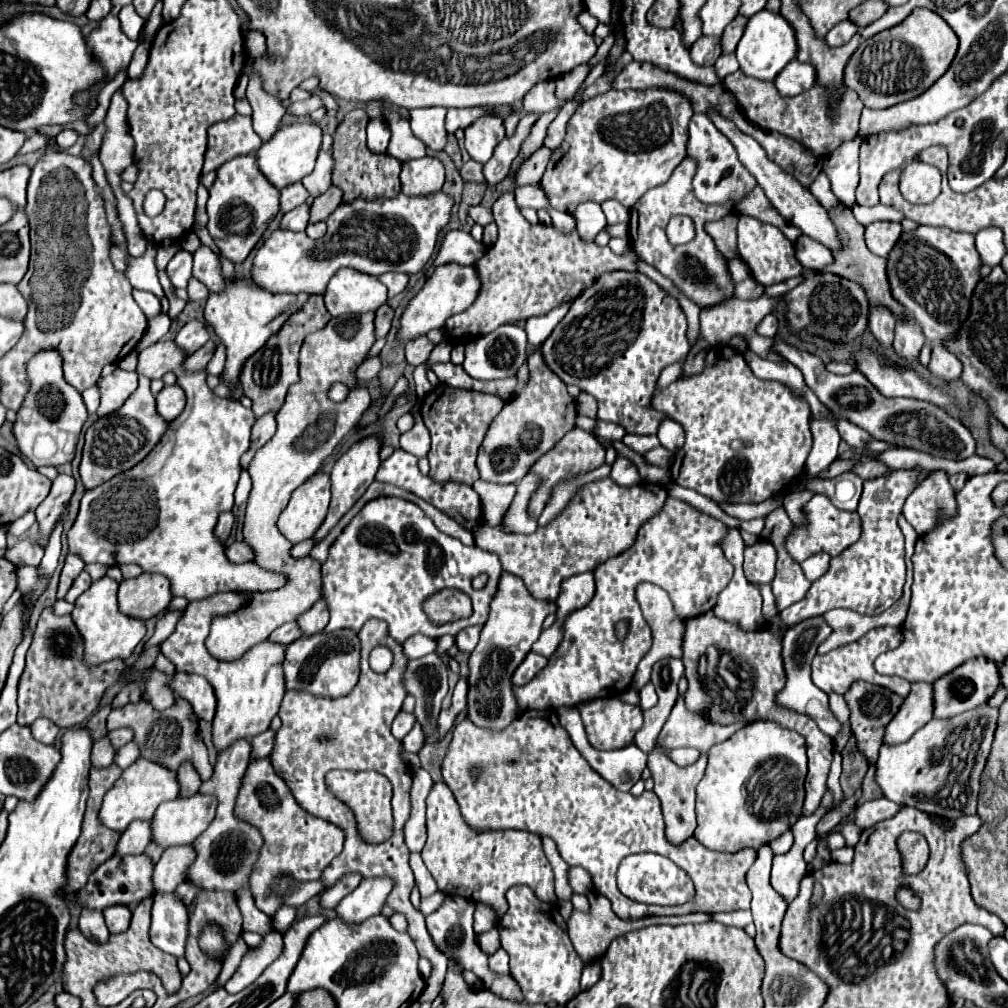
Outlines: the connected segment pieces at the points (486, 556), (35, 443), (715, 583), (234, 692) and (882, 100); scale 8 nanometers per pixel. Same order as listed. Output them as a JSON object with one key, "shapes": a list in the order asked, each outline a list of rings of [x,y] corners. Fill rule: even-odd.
{"shapes":[[[[392,497],[374,499],[374,501],[368,501],[360,509],[360,513],[344,527],[342,535],[332,543],[328,551],[328,559],[322,563],[320,599],[326,601],[328,611],[330,611],[330,621],[324,627],[324,631],[330,633],[344,627],[352,631],[360,631],[368,619],[376,617],[388,623],[388,633],[398,643],[404,643],[410,635],[416,635],[416,633],[422,633],[430,639],[438,639],[442,635],[458,635],[468,625],[484,623],[488,615],[488,603],[492,601],[492,595],[496,593],[496,583],[500,579],[500,573],[502,573],[502,567],[494,553],[478,549],[478,547],[466,547],[458,543],[456,539],[436,531],[436,525],[422,513],[422,509],[418,509],[418,505],[404,499],[392,499]],[[480,573],[488,575],[488,585],[476,591],[472,587],[472,579],[478,577]],[[444,587],[454,587],[468,593],[472,599],[472,614],[468,618],[438,627],[438,625],[432,625],[428,617],[424,615],[422,601],[430,593],[436,593]]],[[[46,349],[46,351],[38,351],[28,363],[26,363],[26,375],[28,375],[28,393],[22,401],[22,407],[16,413],[16,421],[12,423],[12,433],[14,439],[18,443],[18,449],[22,455],[26,455],[36,467],[42,465],[62,465],[72,461],[74,457],[74,449],[78,443],[78,435],[82,431],[82,425],[87,420],[88,412],[80,393],[66,383],[64,375],[62,375],[62,357],[58,351],[54,349]]],[[[668,497],[664,511],[640,527],[636,545],[608,559],[594,571],[596,593],[586,607],[566,615],[562,623],[564,637],[548,659],[548,665],[538,671],[530,683],[522,687],[512,685],[520,709],[576,707],[590,699],[622,693],[630,685],[636,665],[652,647],[652,629],[634,599],[634,587],[642,581],[650,581],[668,591],[678,619],[690,619],[710,611],[716,605],[716,595],[730,583],[734,573],[734,567],[720,549],[722,537],[722,521],[700,513],[684,501]],[[620,619],[630,623],[630,633],[622,641],[614,635],[614,625]]],[[[220,593],[214,595],[212,599],[188,603],[176,625],[176,631],[160,647],[162,655],[174,663],[176,671],[202,675],[214,687],[216,715],[212,721],[212,741],[218,751],[230,747],[234,741],[242,737],[252,741],[256,735],[264,733],[270,727],[270,721],[276,717],[280,701],[284,697],[284,675],[282,675],[284,645],[264,641],[254,645],[240,659],[230,663],[214,659],[204,647],[210,619],[220,613],[236,611],[244,601],[246,601],[244,595],[240,593]]],[[[916,9],[900,25],[886,29],[874,37],[868,37],[860,43],[858,51],[850,57],[850,61],[844,69],[844,85],[854,89],[866,107],[888,109],[892,105],[898,105],[902,101],[922,95],[950,67],[950,63],[956,55],[956,49],[958,49],[956,33],[944,23],[944,19],[940,19],[940,15],[932,13],[930,9]]]]}

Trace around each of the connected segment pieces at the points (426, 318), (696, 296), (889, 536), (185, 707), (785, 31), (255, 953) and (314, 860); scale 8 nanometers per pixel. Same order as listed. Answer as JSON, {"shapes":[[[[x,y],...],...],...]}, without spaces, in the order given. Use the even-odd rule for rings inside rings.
{"shapes":[[[[450,263],[450,265],[436,267],[434,273],[426,279],[422,289],[418,291],[418,295],[412,297],[408,301],[408,305],[404,307],[404,311],[400,315],[400,329],[396,333],[398,343],[406,345],[406,343],[426,335],[430,329],[444,327],[444,321],[448,317],[452,317],[452,315],[456,315],[456,313],[460,313],[472,305],[478,289],[480,289],[480,279],[478,279],[476,269],[472,265],[462,267],[456,263]]],[[[684,159],[674,169],[672,177],[664,185],[656,187],[652,191],[646,191],[636,201],[636,205],[632,207],[630,243],[632,243],[634,251],[638,253],[638,257],[644,263],[656,267],[664,277],[668,277],[680,293],[684,293],[688,299],[692,299],[700,309],[710,309],[710,307],[722,305],[734,297],[734,281],[728,271],[726,257],[720,251],[716,251],[716,245],[710,239],[710,235],[706,233],[704,225],[708,221],[726,217],[732,211],[732,207],[712,207],[712,205],[700,203],[692,195],[694,171],[696,171],[696,163],[692,163],[692,159]],[[672,215],[688,215],[696,223],[696,237],[690,243],[670,245],[670,241],[666,239],[664,229]]],[[[894,469],[890,475],[864,481],[864,493],[860,497],[858,515],[862,519],[862,535],[860,539],[844,549],[840,555],[830,559],[830,569],[812,583],[810,591],[804,599],[794,603],[792,607],[784,609],[780,615],[788,627],[810,619],[814,615],[822,615],[828,609],[844,607],[854,609],[856,613],[876,613],[882,609],[892,607],[904,587],[906,567],[904,567],[904,535],[896,523],[906,497],[914,489],[914,481],[920,469],[904,471]]],[[[178,697],[174,705],[168,707],[166,711],[156,711],[146,699],[140,699],[138,703],[128,703],[124,707],[116,707],[108,715],[108,729],[120,729],[120,727],[130,727],[134,731],[134,741],[138,743],[138,749],[144,759],[154,761],[170,771],[178,771],[182,763],[190,761],[192,767],[196,767],[196,771],[200,773],[202,781],[210,779],[212,765],[208,763],[206,745],[200,737],[198,717],[192,709],[192,703],[188,703],[186,699]]],[[[762,9],[760,13],[748,19],[744,35],[736,47],[736,57],[744,75],[764,81],[774,81],[774,77],[784,69],[784,65],[796,57],[796,49],[798,49],[796,35],[790,23],[782,15],[774,15]]],[[[270,931],[268,935],[264,935],[258,947],[250,947],[244,953],[242,963],[238,965],[236,973],[228,979],[224,989],[228,993],[236,993],[254,983],[258,975],[280,955],[280,951],[282,951],[282,935],[278,931]]],[[[270,757],[250,759],[250,765],[238,795],[236,815],[240,815],[240,819],[248,819],[248,823],[258,827],[260,833],[264,835],[264,847],[262,847],[260,859],[250,875],[250,889],[252,889],[256,907],[270,917],[282,905],[276,893],[270,891],[270,883],[276,875],[290,873],[298,881],[314,881],[320,877],[320,871],[334,857],[340,855],[344,847],[344,839],[346,839],[344,829],[300,809],[284,779],[274,771]]]]}

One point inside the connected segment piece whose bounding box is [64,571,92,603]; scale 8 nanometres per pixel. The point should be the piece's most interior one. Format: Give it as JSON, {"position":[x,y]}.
{"position":[83,581]}

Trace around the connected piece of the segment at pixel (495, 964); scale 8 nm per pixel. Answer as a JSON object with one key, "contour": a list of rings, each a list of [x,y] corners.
{"contour":[[[498,949],[496,953],[492,953],[488,957],[488,967],[498,973],[498,975],[510,975],[510,969],[508,969],[508,953],[504,949]]]}

